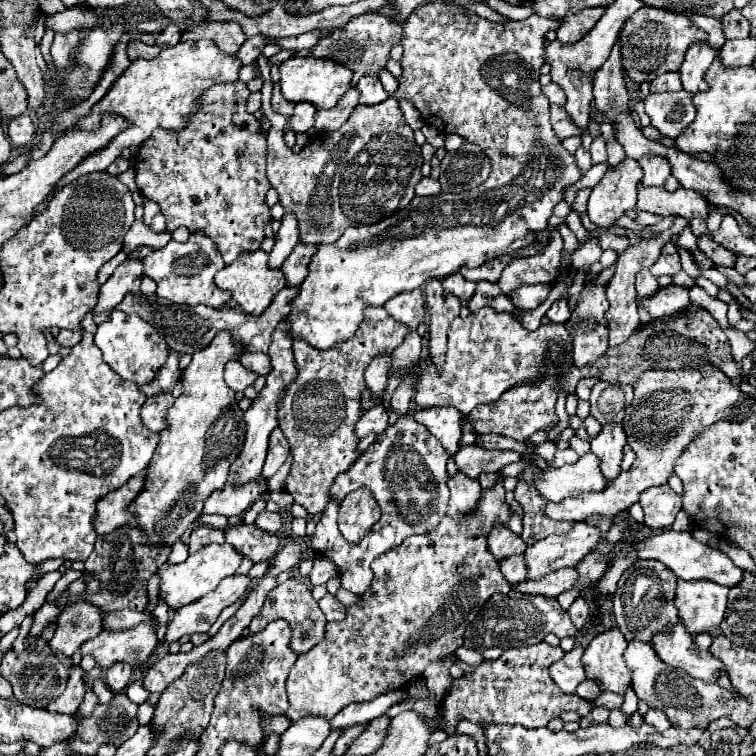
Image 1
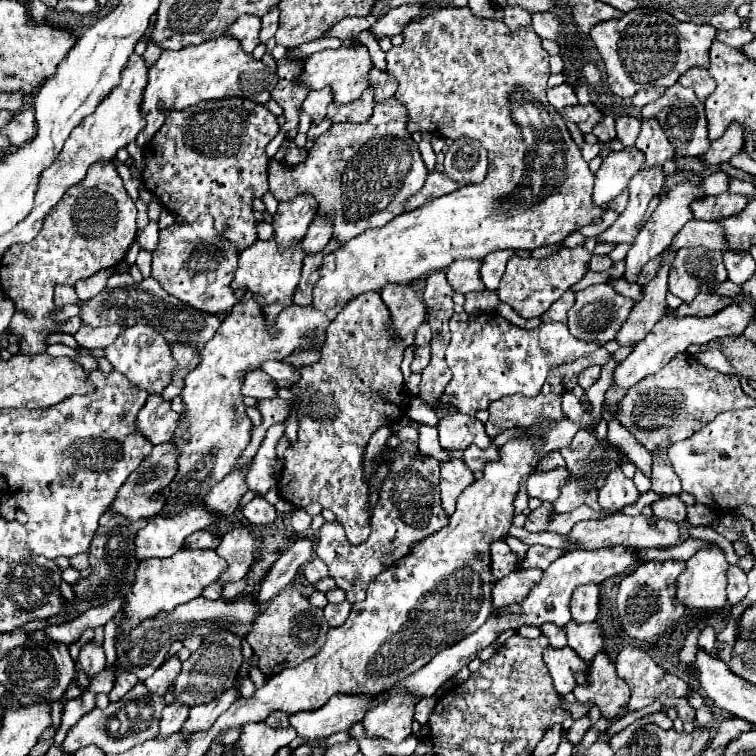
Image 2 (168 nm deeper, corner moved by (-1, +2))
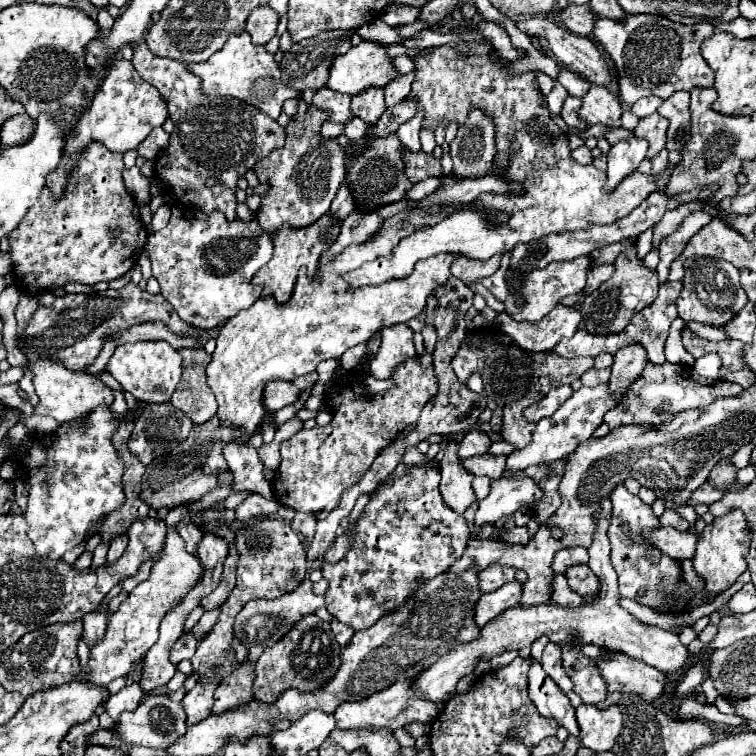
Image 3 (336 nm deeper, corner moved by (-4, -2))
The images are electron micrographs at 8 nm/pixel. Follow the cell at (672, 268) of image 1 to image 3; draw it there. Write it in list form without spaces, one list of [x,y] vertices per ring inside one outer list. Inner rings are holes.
[[[695,258],[685,262],[683,292],[677,300],[679,318],[683,322],[699,322],[713,328],[721,328],[723,324],[731,322],[731,318],[735,318],[745,304],[747,294],[739,284],[739,268],[715,258]]]

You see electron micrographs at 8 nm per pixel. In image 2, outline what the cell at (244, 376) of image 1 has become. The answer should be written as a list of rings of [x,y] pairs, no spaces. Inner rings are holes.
[[[260,370],[246,372],[244,382],[242,382],[242,394],[252,396],[256,400],[274,398],[276,396],[276,382],[268,374],[264,374]]]

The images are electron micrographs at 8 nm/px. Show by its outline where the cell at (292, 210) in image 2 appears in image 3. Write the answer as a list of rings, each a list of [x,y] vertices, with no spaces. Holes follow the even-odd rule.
[[[309,106],[303,120],[291,116],[285,126],[285,144],[255,164],[253,170],[259,182],[269,184],[269,190],[261,194],[261,206],[257,210],[259,226],[265,232],[277,232],[283,224],[289,224],[293,228],[309,226],[329,210],[345,178],[343,146],[337,140],[323,138],[319,132],[329,116],[331,112],[317,106]]]

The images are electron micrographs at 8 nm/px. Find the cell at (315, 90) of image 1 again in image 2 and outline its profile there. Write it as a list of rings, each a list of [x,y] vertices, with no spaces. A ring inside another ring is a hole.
[[[364,46],[356,48],[338,48],[338,50],[322,50],[312,54],[310,58],[304,60],[304,72],[300,74],[300,80],[296,84],[304,84],[310,90],[322,90],[322,88],[332,88],[332,96],[336,104],[348,104],[356,100],[368,86],[368,70],[372,68],[368,50]]]

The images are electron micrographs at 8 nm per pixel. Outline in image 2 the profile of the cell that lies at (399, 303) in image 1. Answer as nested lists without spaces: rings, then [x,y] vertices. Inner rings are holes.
[[[388,284],[380,296],[392,314],[392,324],[398,336],[404,340],[404,344],[412,346],[418,326],[426,320],[424,302],[416,296],[412,286],[400,284]]]

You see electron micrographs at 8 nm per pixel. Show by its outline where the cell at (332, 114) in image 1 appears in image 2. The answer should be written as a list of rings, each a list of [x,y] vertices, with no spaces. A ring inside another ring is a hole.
[[[366,88],[362,96],[350,104],[338,106],[332,102],[328,106],[326,118],[330,122],[362,122],[372,116],[372,108],[374,108],[374,94],[372,94],[372,88]]]

